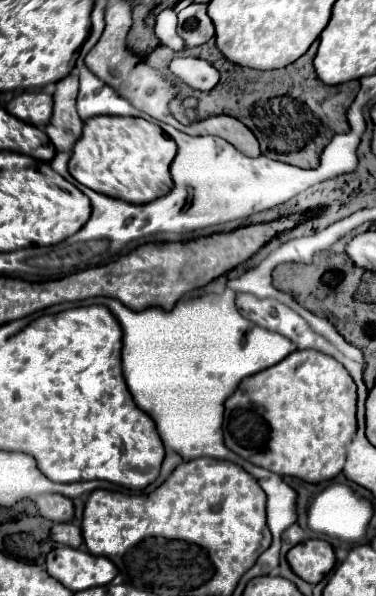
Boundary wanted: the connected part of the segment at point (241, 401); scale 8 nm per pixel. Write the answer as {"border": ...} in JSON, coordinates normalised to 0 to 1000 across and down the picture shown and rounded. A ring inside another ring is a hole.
{"border":[[[830,586],[782,589],[739,612],[654,633],[601,669],[596,683],[596,740],[612,757],[654,773],[676,770],[686,760],[676,780],[745,797],[798,800],[819,810],[846,810],[910,790],[920,773],[920,747],[947,727],[947,643],[910,609]]]}

